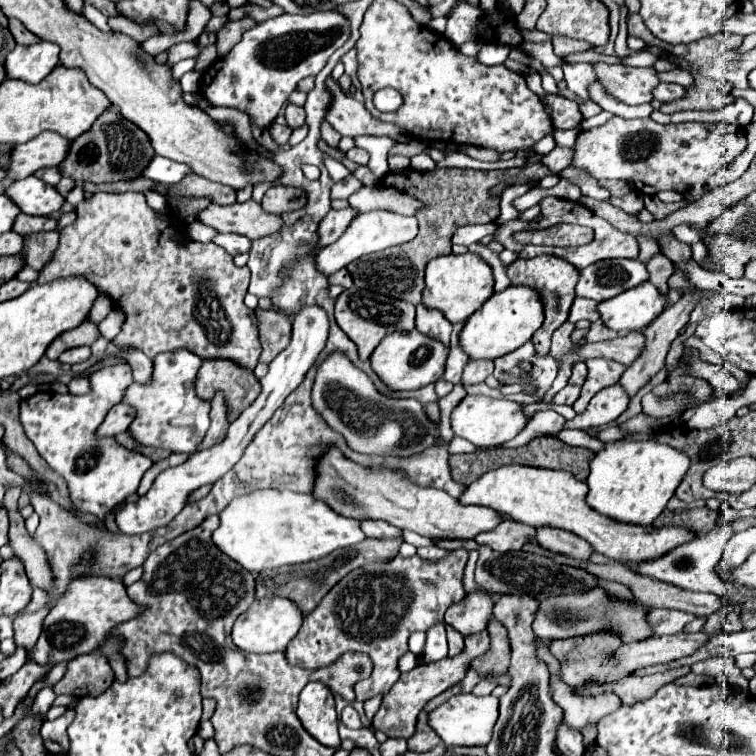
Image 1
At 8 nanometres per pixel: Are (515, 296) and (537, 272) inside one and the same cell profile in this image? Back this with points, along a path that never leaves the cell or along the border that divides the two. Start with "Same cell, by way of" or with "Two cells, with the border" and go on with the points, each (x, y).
Two cells, with the border (511, 285), (527, 286), (535, 289), (535, 291), (538, 291), (543, 302), (545, 320), (531, 340)

